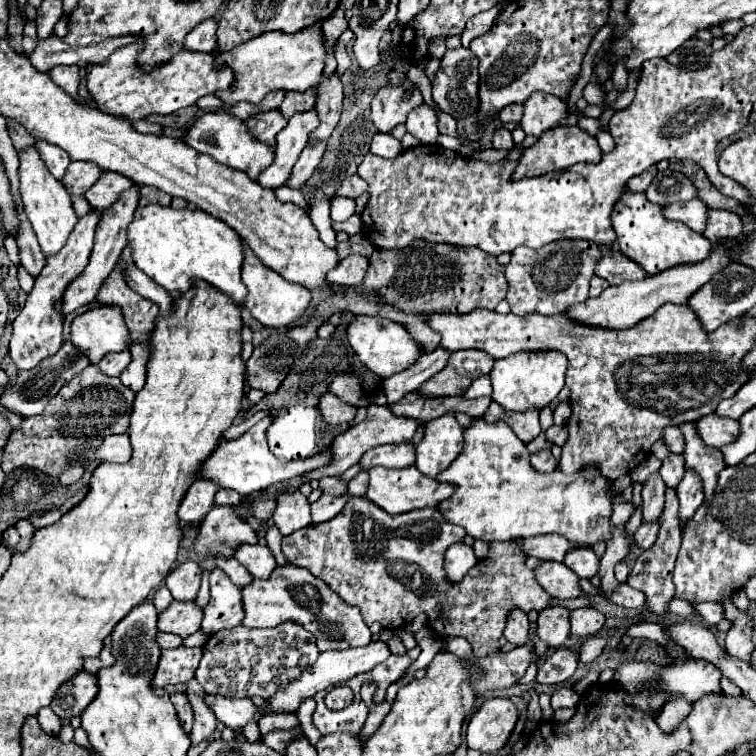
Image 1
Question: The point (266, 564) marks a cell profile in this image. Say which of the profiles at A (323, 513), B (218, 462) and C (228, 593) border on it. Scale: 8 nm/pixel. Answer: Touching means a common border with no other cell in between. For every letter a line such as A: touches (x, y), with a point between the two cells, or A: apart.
A: apart
B: apart
C: apart

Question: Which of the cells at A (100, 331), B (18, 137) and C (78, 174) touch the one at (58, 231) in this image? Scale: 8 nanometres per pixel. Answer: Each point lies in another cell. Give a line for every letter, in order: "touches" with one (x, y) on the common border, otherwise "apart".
A: apart
B: touches (26, 148)
C: touches (64, 188)

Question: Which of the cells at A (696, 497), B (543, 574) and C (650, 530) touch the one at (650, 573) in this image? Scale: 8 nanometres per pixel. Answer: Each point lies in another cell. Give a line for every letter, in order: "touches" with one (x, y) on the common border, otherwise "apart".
A: touches (679, 507)
B: apart
C: touches (656, 536)

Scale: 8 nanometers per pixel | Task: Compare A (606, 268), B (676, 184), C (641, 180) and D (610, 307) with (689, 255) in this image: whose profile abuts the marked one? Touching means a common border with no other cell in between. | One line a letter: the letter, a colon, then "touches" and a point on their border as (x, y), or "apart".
A: touches (631, 259)
B: touches (651, 201)
C: touches (634, 191)
D: touches (683, 262)

